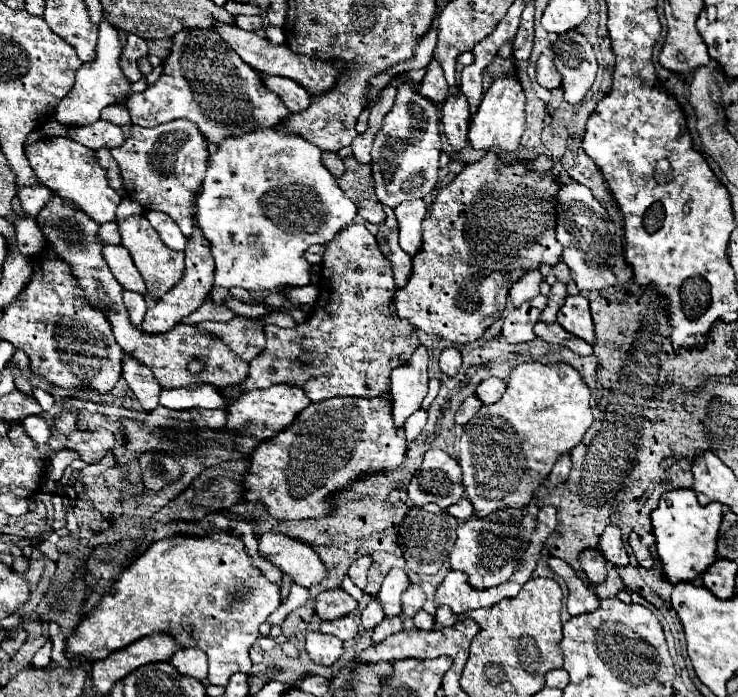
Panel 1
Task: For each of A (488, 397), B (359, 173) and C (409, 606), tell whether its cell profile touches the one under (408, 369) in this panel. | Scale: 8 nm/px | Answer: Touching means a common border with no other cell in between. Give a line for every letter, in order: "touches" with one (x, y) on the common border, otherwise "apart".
A: apart
B: touches (384, 214)
C: apart

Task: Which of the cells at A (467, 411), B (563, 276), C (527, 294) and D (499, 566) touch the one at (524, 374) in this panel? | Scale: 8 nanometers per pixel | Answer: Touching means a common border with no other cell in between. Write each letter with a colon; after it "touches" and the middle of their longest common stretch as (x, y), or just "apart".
A: touches (474, 415)
B: apart
C: apart
D: touches (503, 507)

